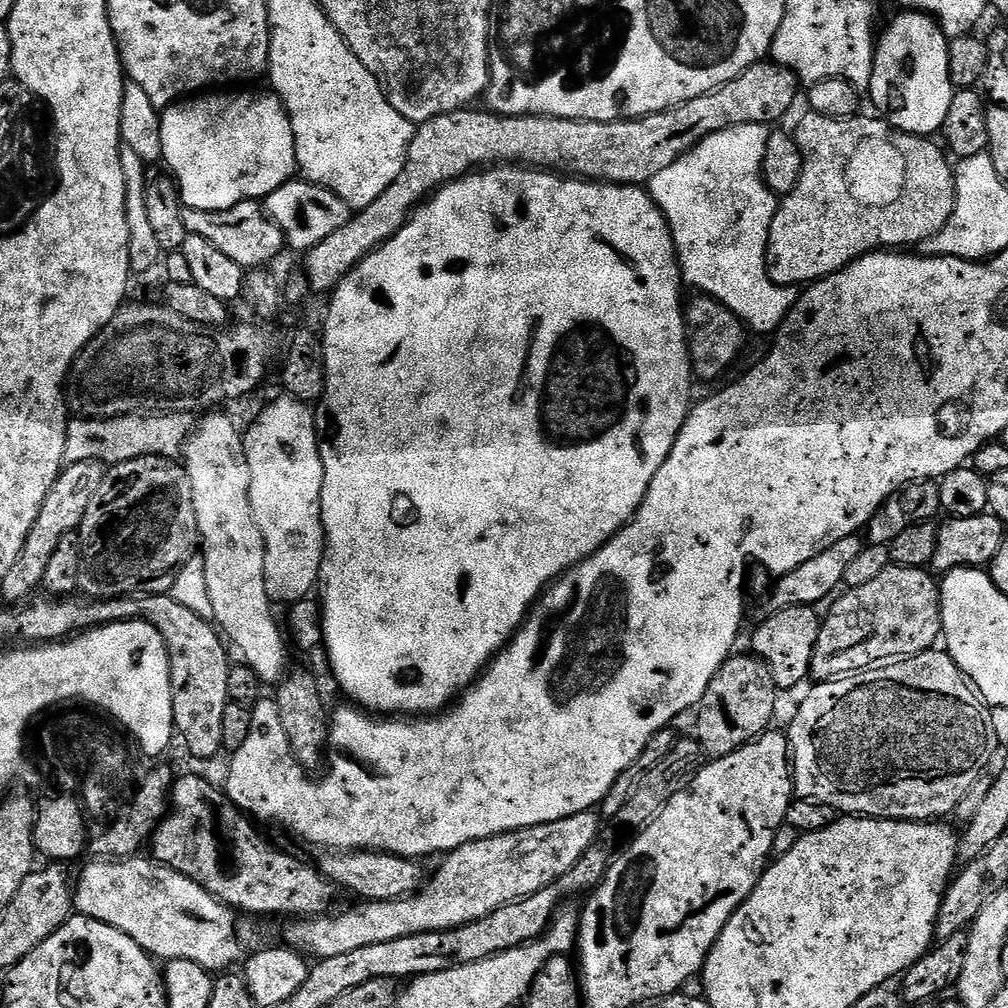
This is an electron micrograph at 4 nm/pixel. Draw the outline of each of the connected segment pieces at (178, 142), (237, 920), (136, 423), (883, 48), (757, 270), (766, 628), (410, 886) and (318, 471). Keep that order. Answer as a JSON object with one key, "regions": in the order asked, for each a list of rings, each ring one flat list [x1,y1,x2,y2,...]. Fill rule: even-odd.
{"regions":[[[220,90,215,94,196,94,191,99,185,98,177,103,172,104,170,107,163,109,160,113,160,125,162,126,162,154,164,155,163,163,168,164,167,171,171,173,176,181,176,187,180,189,180,198,185,208,197,208,198,210,218,210,222,207,222,200,220,200,220,188,264,188,263,190,271,190,273,188,280,188,284,184,287,184,289,180,293,179,297,175,298,169,296,167,296,147,294,146,294,130,290,126,290,118,288,112,284,108,284,104,280,101,280,97,273,94,271,91,265,90,265,92,236,92,240,90,232,90,227,96,227,91]],[[92,858,89,864,80,872,80,877,74,880,74,908,79,915,89,916,98,922,106,922,106,926,114,926,118,930,122,930,122,934,126,934,130,938,134,938,134,942,138,942,138,946,142,946,142,950,153,958,159,958,161,961,170,960,189,960,190,962,198,962,198,966,209,970,228,970,233,966,239,965,241,962,247,961,248,957,254,952,259,952,265,943,264,932,259,928,255,919,249,918,247,915,241,914,235,908,228,908,218,898,214,898,206,890,202,890,202,886,198,886,198,882,194,882,190,878,186,878,186,874,178,874,174,870,170,870,165,864,158,864,151,859,145,858]],[[183,412,171,414,137,414,119,416,109,420,72,418,68,422,66,434,65,465,99,460,105,466,121,464,139,456,166,456,176,458,188,443,194,428,193,417]],[[900,10,895,13,897,16,889,22,888,25,883,25,882,31,879,33,876,41,876,53,872,59,872,87,870,89,870,95,872,95,872,104,877,108,879,115,883,119,887,120,889,124,892,124,898,130,903,132,909,132,911,136,922,136,925,138,932,138,943,129,946,122,946,114,950,111,950,102,952,101,952,93,954,91,952,83,950,82,950,68,948,58,948,41,949,37,944,35,944,31,941,30,939,24,936,23,933,17,929,16,926,12,917,12,915,10]],[[743,124,742,126,730,126,726,130,718,130,718,134,710,134,710,138,706,138,701,144,694,146,694,150,690,150,682,158,678,158,678,162,674,162,674,166,666,166,666,170,654,174,654,178,646,185,646,188,651,195,652,201,662,210,662,214,672,231,674,246,676,247,676,258,680,261,683,283,685,285,693,284,697,288,695,290,697,293,712,296,718,302,725,304,738,319,744,322,745,329,752,331,753,328,756,332,775,333,786,315,786,303,784,304,786,288,785,285,776,284,768,277,768,235,778,207,776,193,768,187,764,175,760,173,762,158,766,154,769,131,770,128,767,124]],[[810,604,778,608,768,615,772,616,766,617,752,632,751,651,764,661,777,689,796,688,804,679,809,679,812,659,818,646,822,617]],[[337,852,324,854,318,867,325,878,341,889,349,888,361,901,390,902,401,900,420,891,426,880,423,863,407,856,393,856,391,852]],[[280,394,273,404,268,404,256,416,256,421,249,426,248,432,243,433,246,462,250,462,250,506,254,510,254,522,260,527,264,536,264,561,266,562,266,586,273,601,300,601,313,595,320,578,320,567,324,561,324,523,320,513,320,495,322,494,322,478,324,477,324,463,320,457,320,438,316,434,316,417,313,409,305,401,296,400,287,394]]]}

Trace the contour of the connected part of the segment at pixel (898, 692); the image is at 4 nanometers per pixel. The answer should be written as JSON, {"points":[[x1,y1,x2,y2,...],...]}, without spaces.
{"points":[[928,649,920,655,903,657,897,661,873,666,862,672,853,672,835,680,817,683,808,692,808,697,800,704,792,725,786,728,790,763,792,765,792,786,795,795,801,800,817,800,826,806,834,806,837,813,849,816,870,816,874,820,919,820,936,822,953,815,962,794,976,781,981,779,980,771,988,764,992,751,998,748,995,723,992,713,980,699,975,688,966,679,947,651]]}

